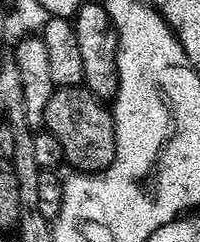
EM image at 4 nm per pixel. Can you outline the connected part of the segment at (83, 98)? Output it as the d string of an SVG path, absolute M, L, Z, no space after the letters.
M85 85L59 86L54 95L48 100L43 118L45 129L56 140L60 140L63 159L74 165L73 169L78 172L97 172L106 170L112 164L116 150L116 132L114 131L114 115L111 107L101 98L97 98Z

